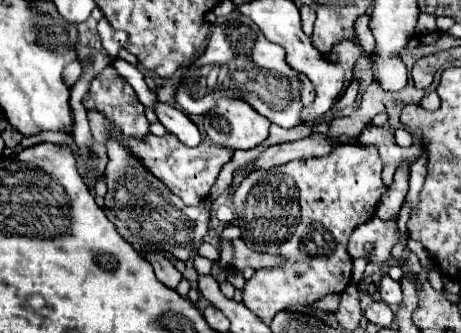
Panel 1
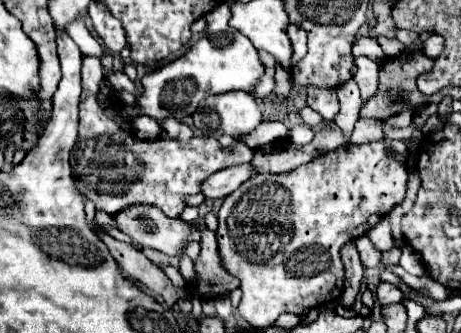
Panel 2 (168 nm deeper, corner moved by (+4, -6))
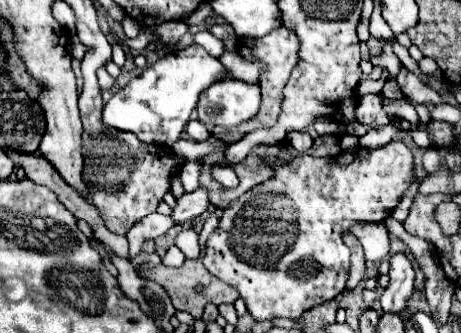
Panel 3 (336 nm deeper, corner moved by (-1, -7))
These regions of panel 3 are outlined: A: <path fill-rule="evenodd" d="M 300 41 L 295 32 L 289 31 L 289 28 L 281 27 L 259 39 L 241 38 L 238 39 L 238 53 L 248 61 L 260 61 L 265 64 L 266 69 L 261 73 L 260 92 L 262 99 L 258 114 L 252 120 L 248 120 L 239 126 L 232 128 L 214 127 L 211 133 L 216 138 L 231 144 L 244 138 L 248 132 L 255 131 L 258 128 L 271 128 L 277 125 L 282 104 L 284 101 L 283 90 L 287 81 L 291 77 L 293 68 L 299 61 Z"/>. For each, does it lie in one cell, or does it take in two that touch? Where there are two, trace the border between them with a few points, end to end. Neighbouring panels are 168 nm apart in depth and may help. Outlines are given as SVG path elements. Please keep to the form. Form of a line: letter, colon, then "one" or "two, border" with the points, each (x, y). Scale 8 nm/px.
A: one

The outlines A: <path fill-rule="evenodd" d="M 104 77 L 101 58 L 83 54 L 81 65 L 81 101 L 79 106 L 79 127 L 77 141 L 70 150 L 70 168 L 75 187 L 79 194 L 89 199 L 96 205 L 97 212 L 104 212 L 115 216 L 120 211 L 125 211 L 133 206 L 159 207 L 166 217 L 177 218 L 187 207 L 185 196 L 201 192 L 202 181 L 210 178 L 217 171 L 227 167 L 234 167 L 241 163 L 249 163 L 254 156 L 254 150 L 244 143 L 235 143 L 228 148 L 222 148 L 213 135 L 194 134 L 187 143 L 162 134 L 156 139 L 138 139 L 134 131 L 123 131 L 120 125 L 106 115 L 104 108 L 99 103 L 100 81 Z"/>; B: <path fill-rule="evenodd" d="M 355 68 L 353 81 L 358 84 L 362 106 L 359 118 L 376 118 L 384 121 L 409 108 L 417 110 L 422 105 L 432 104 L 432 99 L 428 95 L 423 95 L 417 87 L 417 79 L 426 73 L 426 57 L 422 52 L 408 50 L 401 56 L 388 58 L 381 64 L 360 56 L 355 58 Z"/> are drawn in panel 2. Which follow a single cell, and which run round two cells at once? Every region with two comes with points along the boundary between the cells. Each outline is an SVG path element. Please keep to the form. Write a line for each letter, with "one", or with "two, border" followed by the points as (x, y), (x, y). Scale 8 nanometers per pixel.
A: one
B: two, border (380, 64), (376, 93), (363, 106)

